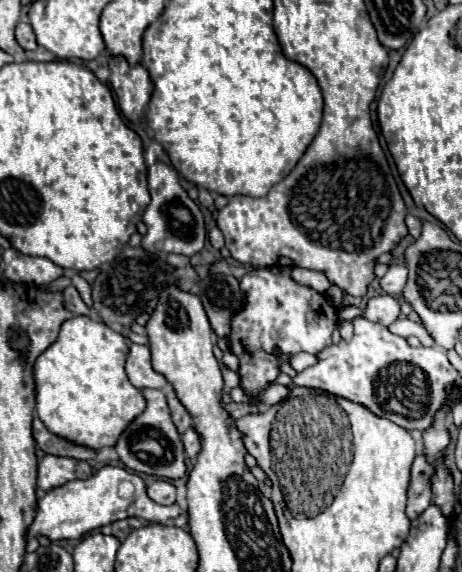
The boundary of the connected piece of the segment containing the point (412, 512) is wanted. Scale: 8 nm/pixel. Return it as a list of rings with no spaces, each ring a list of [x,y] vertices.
[[[418,455],[414,459],[410,487],[408,487],[408,505],[406,505],[406,515],[410,521],[414,521],[418,515],[422,515],[424,509],[432,503],[432,493],[430,493],[432,471],[434,471],[434,467],[426,461],[424,455]]]

